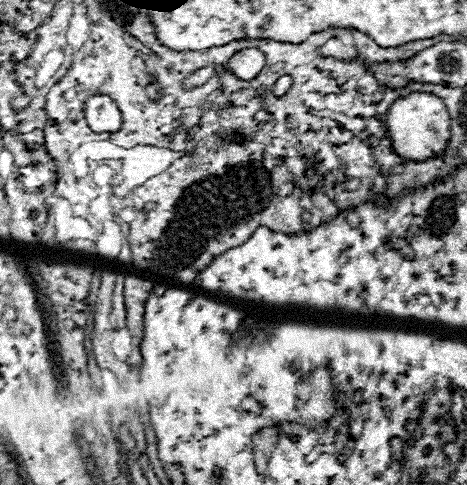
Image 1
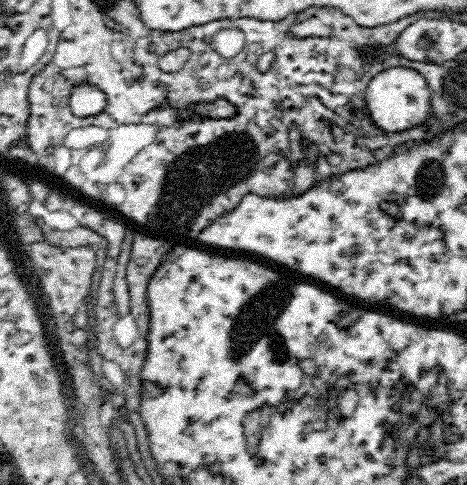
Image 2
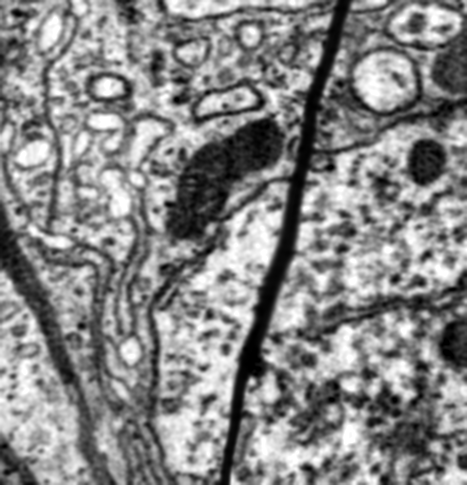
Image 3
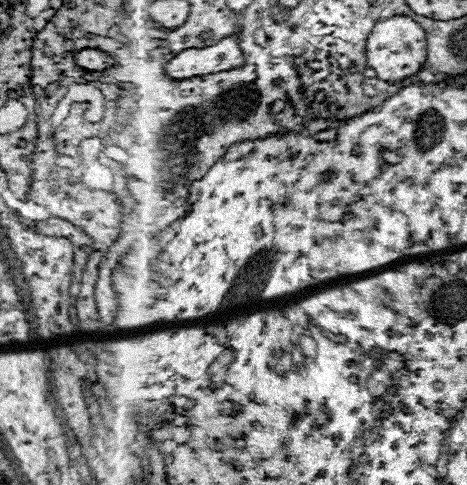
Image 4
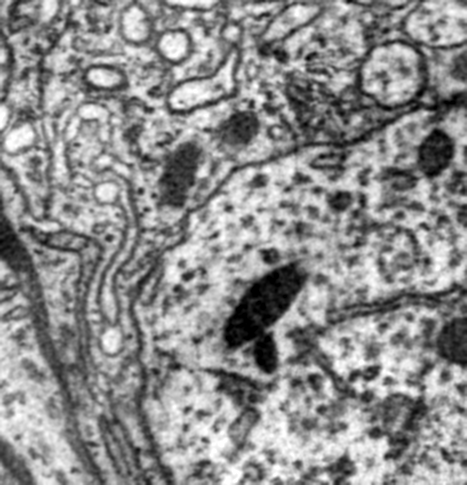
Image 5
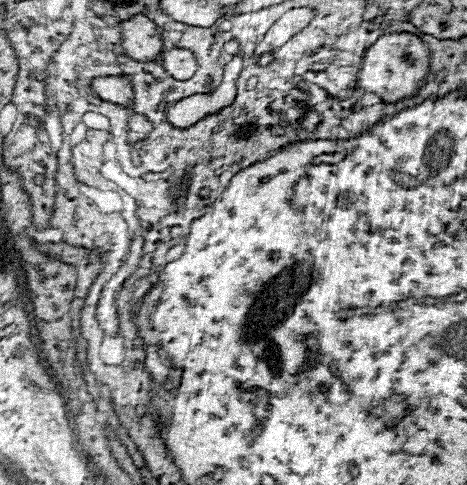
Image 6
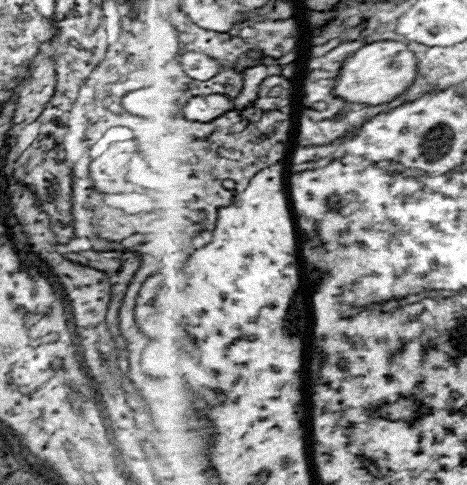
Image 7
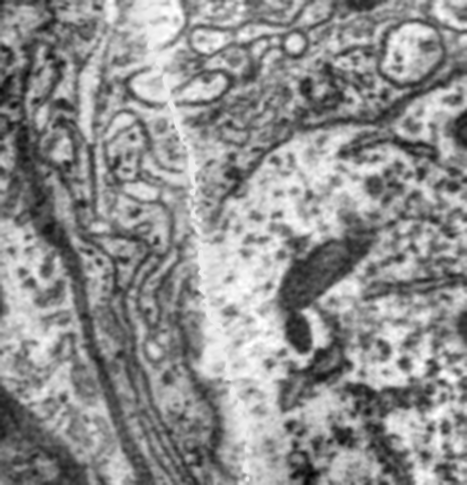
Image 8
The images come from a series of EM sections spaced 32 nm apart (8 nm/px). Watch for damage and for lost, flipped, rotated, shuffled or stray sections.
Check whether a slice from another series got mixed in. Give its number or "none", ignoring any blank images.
none

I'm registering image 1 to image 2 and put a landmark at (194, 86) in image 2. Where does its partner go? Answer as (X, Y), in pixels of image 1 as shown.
(211, 111)

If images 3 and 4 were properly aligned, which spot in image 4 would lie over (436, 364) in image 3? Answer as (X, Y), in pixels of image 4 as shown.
(425, 323)

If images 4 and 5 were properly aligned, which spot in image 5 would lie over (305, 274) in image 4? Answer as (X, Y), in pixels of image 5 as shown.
(327, 298)

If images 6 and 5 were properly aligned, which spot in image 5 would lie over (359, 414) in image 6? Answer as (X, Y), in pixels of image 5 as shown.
(353, 412)

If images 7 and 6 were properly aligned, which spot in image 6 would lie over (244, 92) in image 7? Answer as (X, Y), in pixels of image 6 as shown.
(222, 90)

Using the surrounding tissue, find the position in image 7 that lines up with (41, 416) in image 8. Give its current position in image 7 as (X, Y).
(31, 432)

